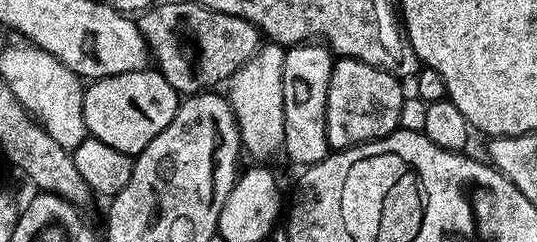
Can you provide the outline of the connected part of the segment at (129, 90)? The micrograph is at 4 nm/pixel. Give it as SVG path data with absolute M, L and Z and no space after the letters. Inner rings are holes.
M157 70L103 76L88 83L83 93L85 126L92 137L122 154L136 157L173 122L180 103L181 93L173 90Z

